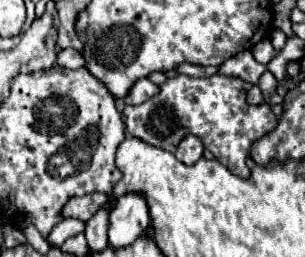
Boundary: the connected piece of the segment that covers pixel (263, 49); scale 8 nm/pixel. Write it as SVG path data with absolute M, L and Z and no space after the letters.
M262 40L256 44L256 48L252 48L252 54L260 64L268 64L276 56L276 50L272 48L270 40Z

